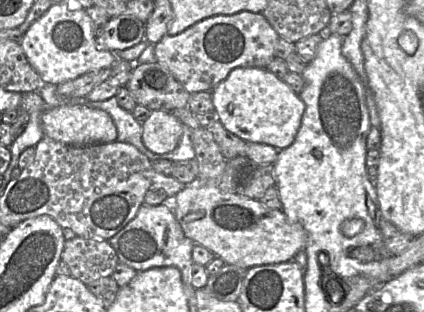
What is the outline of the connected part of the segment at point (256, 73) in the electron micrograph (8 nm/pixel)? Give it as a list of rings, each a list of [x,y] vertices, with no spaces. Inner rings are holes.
[[[234,68],[211,96],[214,111],[226,130],[245,142],[271,145],[279,151],[294,142],[305,111],[300,96],[266,68]]]

